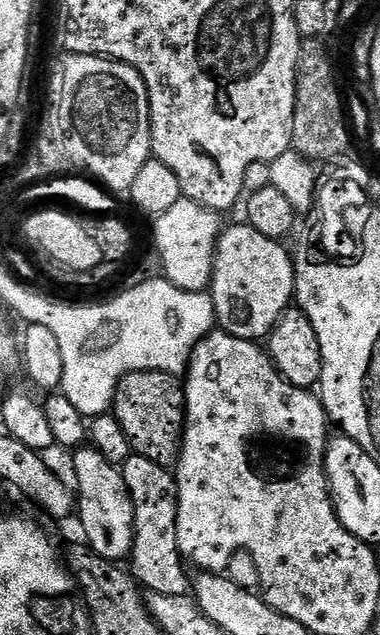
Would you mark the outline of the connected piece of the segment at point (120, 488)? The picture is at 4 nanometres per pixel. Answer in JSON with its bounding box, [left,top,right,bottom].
[72,443,136,563]

